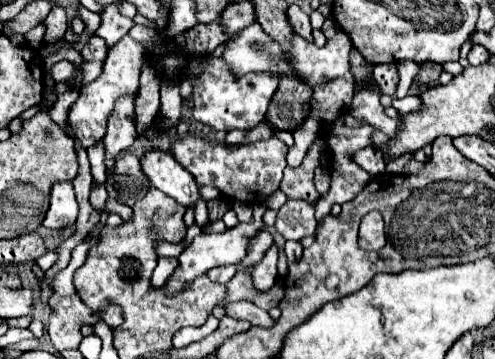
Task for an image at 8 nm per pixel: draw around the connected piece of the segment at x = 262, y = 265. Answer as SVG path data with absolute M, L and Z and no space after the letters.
M277 246L269 248L265 258L253 268L251 276L253 276L253 286L259 292L267 292L269 288L273 288L277 278Z

